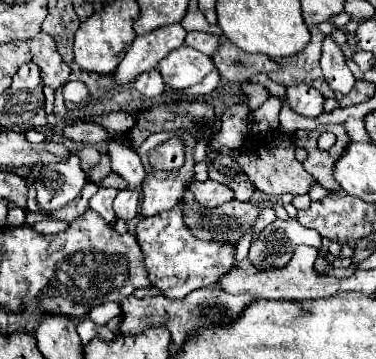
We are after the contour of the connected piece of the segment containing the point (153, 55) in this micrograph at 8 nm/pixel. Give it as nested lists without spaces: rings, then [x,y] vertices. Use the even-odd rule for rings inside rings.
[[[169,24],[151,34],[137,36],[131,48],[127,50],[123,62],[115,70],[117,84],[129,84],[139,74],[157,68],[159,60],[165,58],[171,50],[183,46],[185,42],[185,28],[181,24]]]

